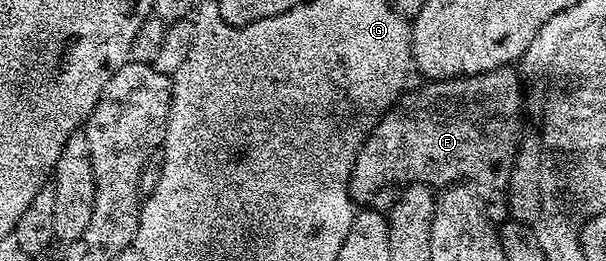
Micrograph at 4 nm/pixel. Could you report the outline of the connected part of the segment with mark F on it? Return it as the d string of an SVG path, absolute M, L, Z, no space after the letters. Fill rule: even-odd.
M505 67L486 71L478 75L469 77L451 77L449 81L428 81L421 89L405 92L400 100L388 110L388 113L370 131L370 135L364 140L364 145L358 151L356 162L352 168L352 174L348 180L348 193L352 196L353 202L370 203L378 191L387 185L406 186L406 185L430 185L433 190L440 191L450 185L467 183L476 190L480 200L484 202L484 210L493 225L499 227L509 220L510 206L508 204L508 184L512 181L512 168L516 165L516 155L520 152L522 138L525 136L524 119L526 123L526 85L522 80L521 74L515 68Z

